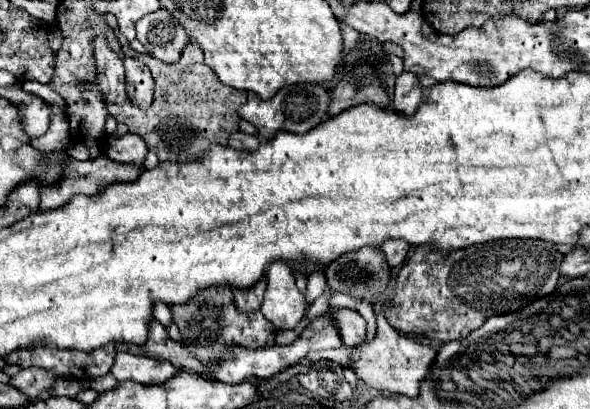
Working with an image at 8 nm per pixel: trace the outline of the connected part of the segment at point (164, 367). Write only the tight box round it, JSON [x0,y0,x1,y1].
[112,352,178,384]

